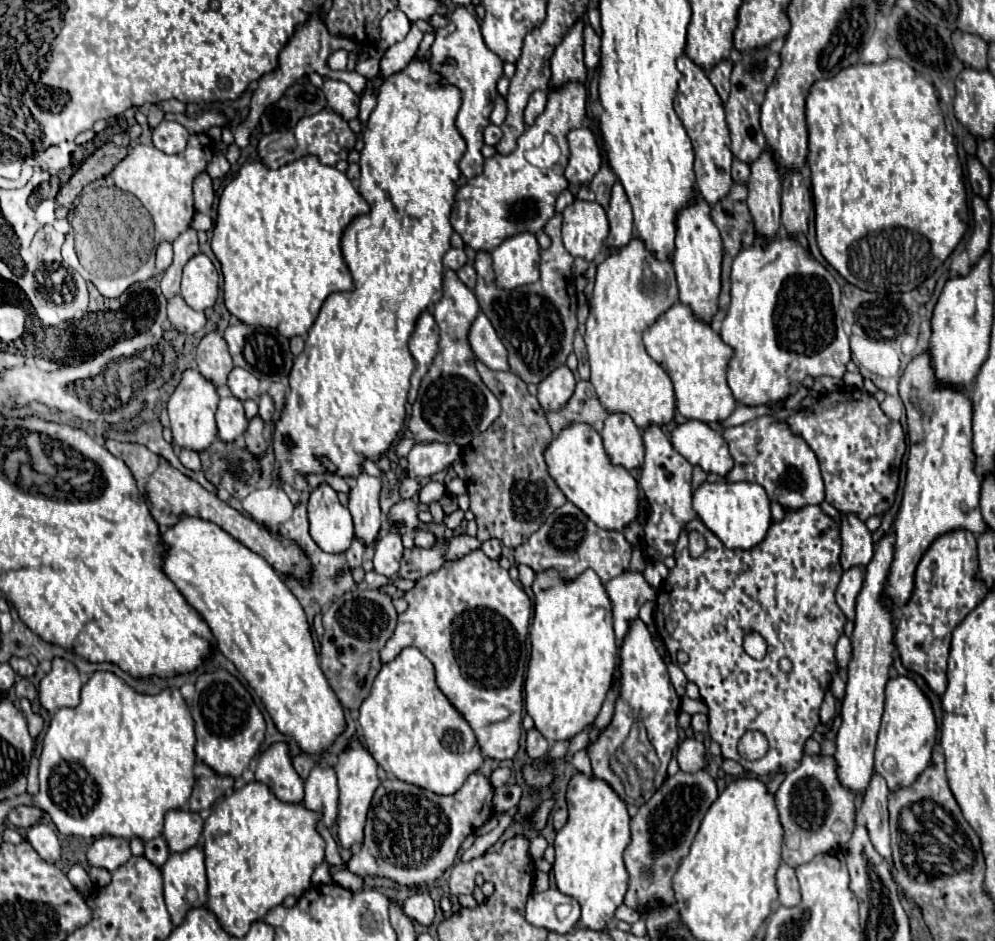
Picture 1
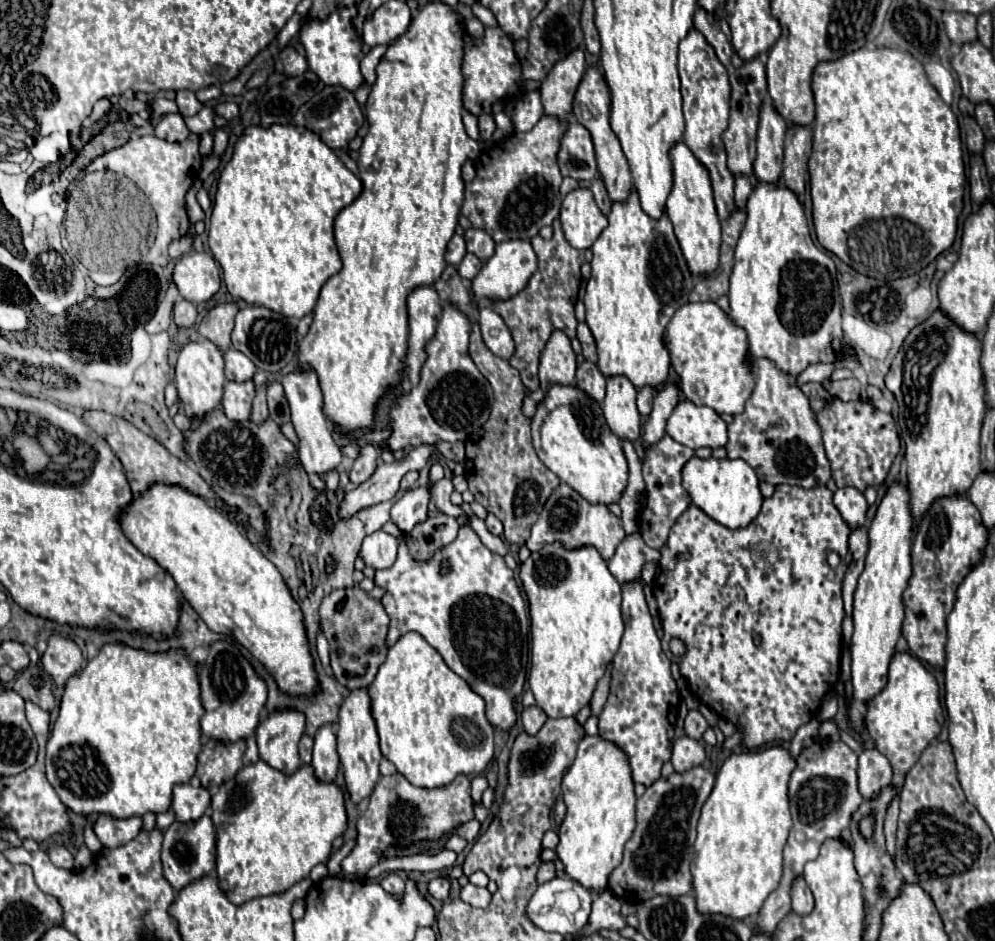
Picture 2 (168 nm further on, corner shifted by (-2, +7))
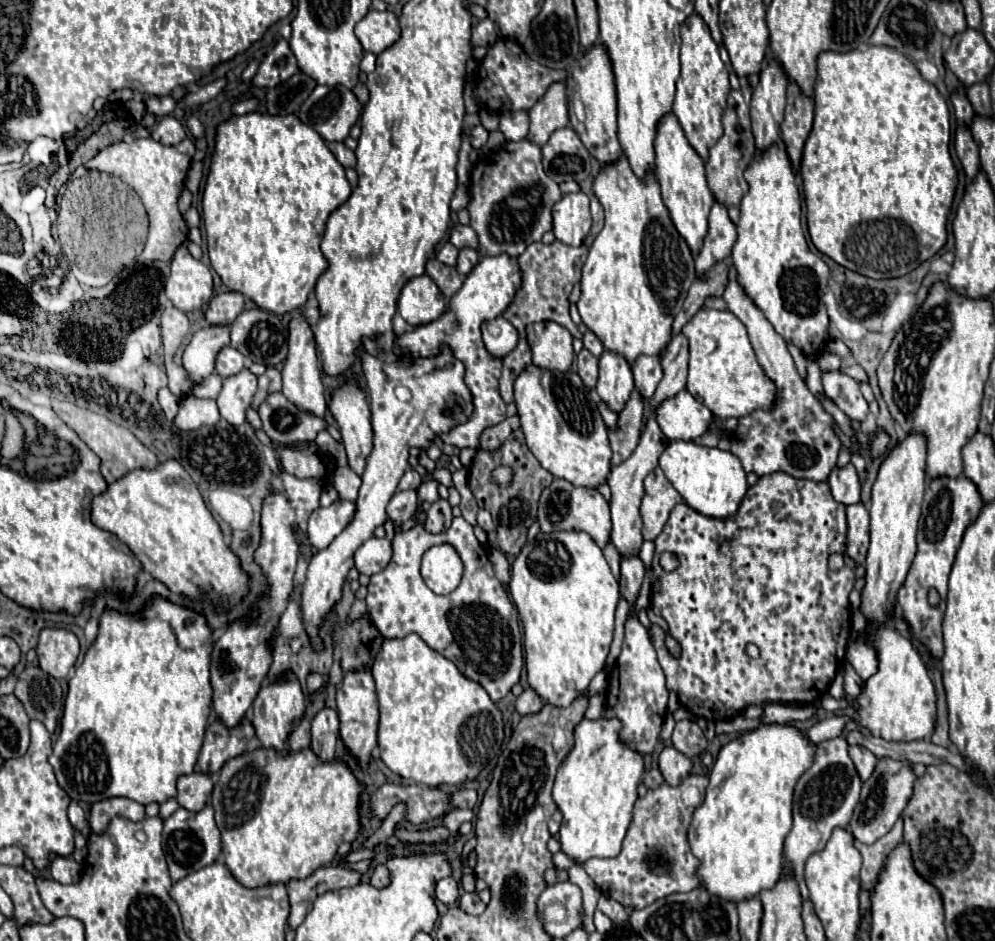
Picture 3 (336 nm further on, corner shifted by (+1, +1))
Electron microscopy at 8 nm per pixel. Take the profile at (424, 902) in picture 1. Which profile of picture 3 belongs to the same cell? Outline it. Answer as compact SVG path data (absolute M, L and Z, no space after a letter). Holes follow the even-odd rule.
M452 877L440 879L438 885L436 885L436 897L446 905L456 903L456 899L458 899L458 881L454 881Z

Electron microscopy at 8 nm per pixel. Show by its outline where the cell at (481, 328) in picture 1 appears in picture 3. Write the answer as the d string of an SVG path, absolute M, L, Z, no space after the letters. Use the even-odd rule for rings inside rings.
M502 315L482 325L482 337L484 337L486 349L500 359L506 357L518 343L516 327L510 321L506 321Z

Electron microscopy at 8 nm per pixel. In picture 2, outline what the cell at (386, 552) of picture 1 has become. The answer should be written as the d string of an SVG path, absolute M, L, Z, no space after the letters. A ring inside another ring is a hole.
M375 531L367 535L361 547L361 557L365 565L373 569L387 569L395 563L397 559L397 549L399 549L399 539L385 533L385 531Z

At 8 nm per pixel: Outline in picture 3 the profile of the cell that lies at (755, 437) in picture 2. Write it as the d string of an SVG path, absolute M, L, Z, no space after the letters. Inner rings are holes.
M734 265L728 267L728 285L722 299L726 301L728 309L746 325L758 363L778 387L778 399L772 411L754 411L740 419L738 429L732 433L730 451L740 459L744 471L754 471L758 477L774 471L786 471L800 479L806 477L812 481L824 481L834 469L838 451L842 449L842 441L834 431L836 423L832 415L810 393L806 381L798 375L786 341L772 329L770 321L764 317L764 313L760 313L760 309L756 309L754 301L744 293L744 289L740 289Z

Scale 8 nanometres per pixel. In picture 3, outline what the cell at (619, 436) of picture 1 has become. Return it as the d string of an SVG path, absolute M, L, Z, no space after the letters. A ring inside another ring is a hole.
M604 353L600 355L600 375L596 383L596 391L602 397L602 401L608 403L610 409L616 413L624 409L632 389L634 389L634 379L632 379L632 367L620 353Z

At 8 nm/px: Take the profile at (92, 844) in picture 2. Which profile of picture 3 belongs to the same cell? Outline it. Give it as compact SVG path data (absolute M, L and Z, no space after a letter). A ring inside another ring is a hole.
M70 801L70 807L68 807L68 817L70 817L70 823L74 827L78 827L82 831L84 837L90 835L90 829L88 829L88 819L86 819L86 813L84 809L78 805L78 801Z

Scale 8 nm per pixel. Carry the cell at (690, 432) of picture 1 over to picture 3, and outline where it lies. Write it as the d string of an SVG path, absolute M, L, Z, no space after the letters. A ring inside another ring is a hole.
M682 389L676 397L664 399L658 405L656 421L668 439L694 441L710 429L712 413L686 389Z

